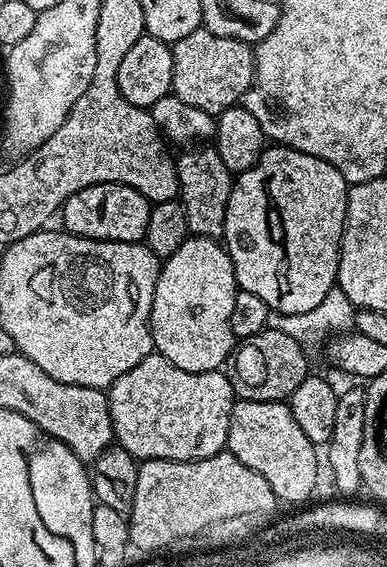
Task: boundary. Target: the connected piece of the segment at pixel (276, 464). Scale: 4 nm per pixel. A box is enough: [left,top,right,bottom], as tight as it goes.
[226,400,320,507]

